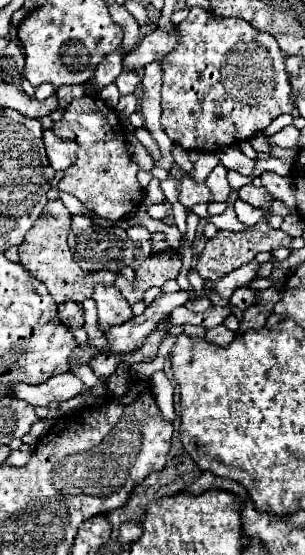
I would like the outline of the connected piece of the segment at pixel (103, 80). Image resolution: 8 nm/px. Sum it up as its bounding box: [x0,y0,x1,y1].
[92,48,124,88]

